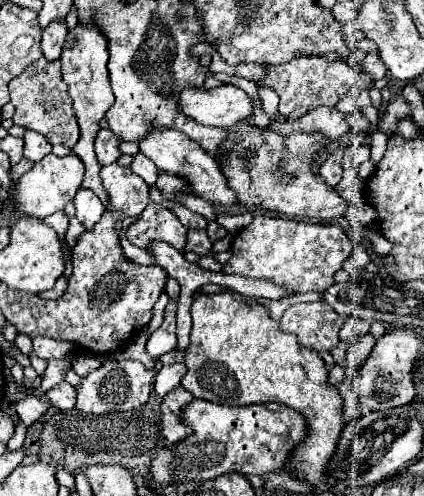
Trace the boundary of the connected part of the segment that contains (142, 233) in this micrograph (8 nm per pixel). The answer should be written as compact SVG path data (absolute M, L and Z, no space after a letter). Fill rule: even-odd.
M150 203L142 211L140 221L128 227L126 237L134 247L140 247L144 251L150 249L152 241L166 241L180 253L184 253L186 233L186 227L178 221L174 213L168 213L168 209L160 203Z

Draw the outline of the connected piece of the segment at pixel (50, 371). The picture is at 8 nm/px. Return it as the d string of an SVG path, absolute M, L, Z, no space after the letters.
M50 359L50 361L48 361L48 367L46 367L46 373L42 375L42 385L40 385L40 389L32 389L30 395L40 397L40 395L44 395L48 389L52 389L54 385L62 383L66 369L72 369L70 359Z

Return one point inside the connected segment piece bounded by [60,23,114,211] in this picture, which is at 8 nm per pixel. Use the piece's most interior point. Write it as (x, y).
(85, 55)

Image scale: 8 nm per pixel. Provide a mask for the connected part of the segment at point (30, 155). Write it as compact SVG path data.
M26 131L24 133L24 157L32 163L40 161L42 157L46 157L48 153L52 153L52 145L46 141L46 137L42 137L40 133L32 133Z

